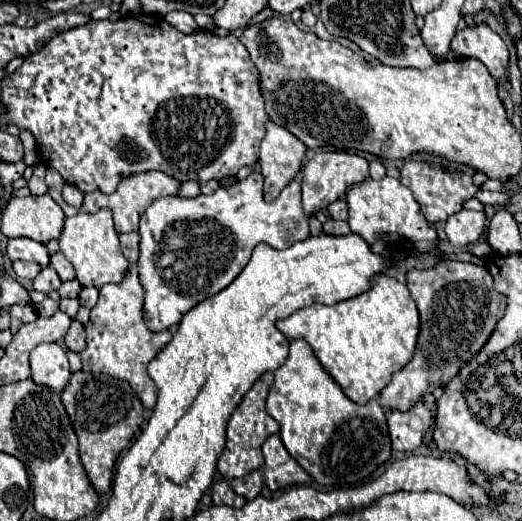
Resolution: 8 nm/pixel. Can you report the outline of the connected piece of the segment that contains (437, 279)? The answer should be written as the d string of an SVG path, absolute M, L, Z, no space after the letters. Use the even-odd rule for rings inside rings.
M446 259L438 261L434 267L424 271L412 269L406 273L406 285L420 311L420 335L412 361L404 365L400 371L396 371L392 375L392 381L380 391L378 401L386 411L410 411L410 407L422 401L426 393L432 393L436 387L444 387L486 345L492 331L496 329L496 323L504 315L504 305L506 305L504 295L494 291L492 275L486 271L486 267L478 267L472 263Z

